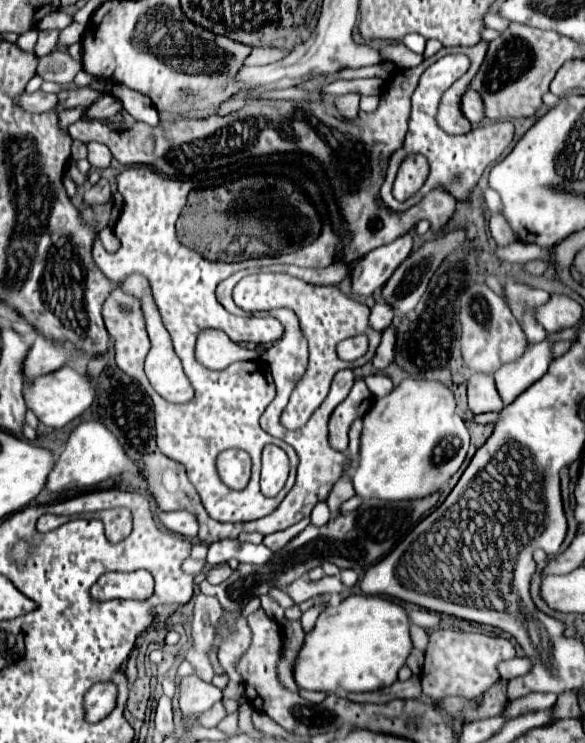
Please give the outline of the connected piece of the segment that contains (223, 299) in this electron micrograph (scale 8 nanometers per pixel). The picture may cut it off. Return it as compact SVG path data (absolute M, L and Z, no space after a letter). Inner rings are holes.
M246 269L246 271L238 271L238 273L234 273L232 277L228 277L226 281L222 281L220 285L218 285L218 289L216 289L216 297L218 297L218 301L230 311L230 313L234 313L234 315L238 315L238 307L236 307L236 303L232 301L232 287L242 279L242 277L246 277L250 273L250 269Z

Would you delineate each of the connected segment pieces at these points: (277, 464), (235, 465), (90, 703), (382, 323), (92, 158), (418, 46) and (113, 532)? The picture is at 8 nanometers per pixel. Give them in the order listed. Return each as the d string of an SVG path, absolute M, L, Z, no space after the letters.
M266 445L262 451L262 491L268 497L278 495L278 491L284 487L288 479L288 455L276 447L276 445Z
M228 449L218 455L218 473L232 489L246 487L250 481L251 458L242 449Z
M110 681L96 683L86 695L84 695L84 719L88 723L96 723L110 715L110 711L116 707L116 685Z
M376 303L370 313L370 325L374 325L374 329L382 331L386 325L392 323L392 317L394 317L394 311L390 311L390 307L386 307L386 303L382 303L382 305Z
M88 143L88 161L98 169L106 169L110 165L110 151L102 143Z
M412 33L412 35L406 35L402 43L404 43L408 49L412 49L414 53L424 53L424 45L426 45L426 39L424 39L422 35L416 35L416 33Z
M114 507L114 509L106 509L106 511L96 511L90 517L104 521L106 539L110 543L120 543L132 531L132 515L130 515L130 511L126 507Z

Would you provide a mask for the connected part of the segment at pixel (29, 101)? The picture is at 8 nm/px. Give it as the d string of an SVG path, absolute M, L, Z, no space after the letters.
M40 89L34 91L34 93L24 91L22 93L22 99L18 99L18 103L22 103L22 109L24 111L44 113L44 111L50 111L50 109L56 109L58 107L58 97L56 95L50 95L50 93L44 93Z

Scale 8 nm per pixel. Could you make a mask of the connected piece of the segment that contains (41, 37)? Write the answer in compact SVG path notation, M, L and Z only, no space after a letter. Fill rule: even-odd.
M38 31L38 41L34 45L34 53L38 57L44 57L56 49L58 41L58 31Z

